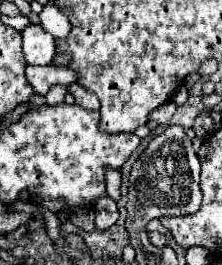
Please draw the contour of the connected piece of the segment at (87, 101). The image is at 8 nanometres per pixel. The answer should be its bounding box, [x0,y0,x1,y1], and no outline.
[68,84,100,110]

